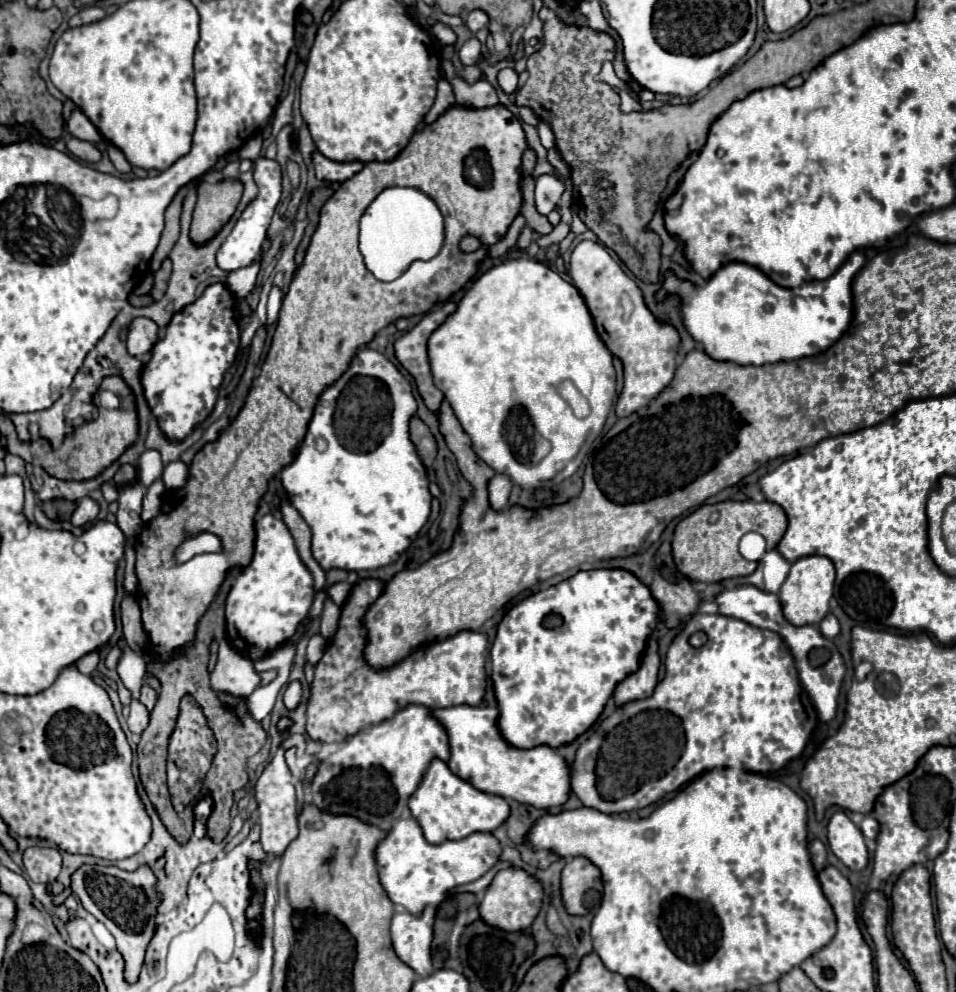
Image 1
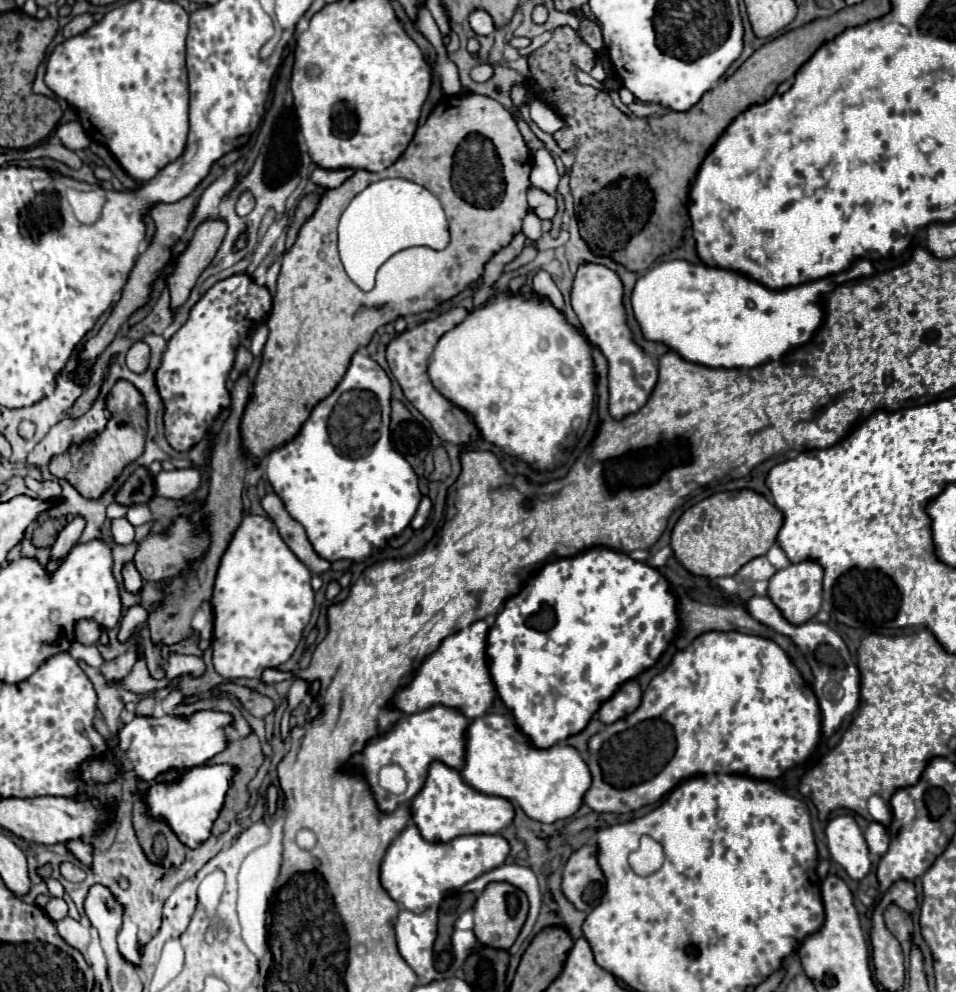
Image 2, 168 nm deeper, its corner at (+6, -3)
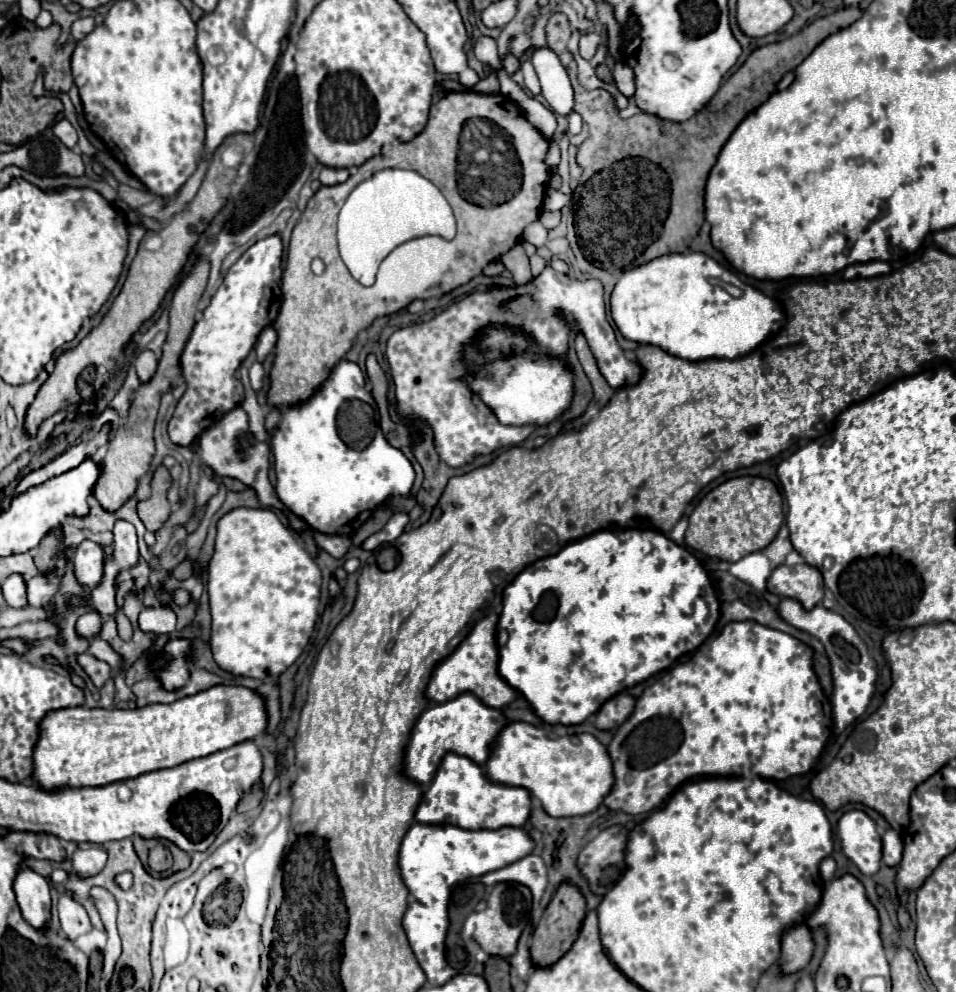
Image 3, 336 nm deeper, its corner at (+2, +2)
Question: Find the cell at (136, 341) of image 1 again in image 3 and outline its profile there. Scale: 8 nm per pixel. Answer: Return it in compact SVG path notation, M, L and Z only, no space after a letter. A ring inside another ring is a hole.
M145 350L137 356L135 360L135 370L137 370L137 376L139 376L139 382L149 382L157 370L157 358L151 350Z

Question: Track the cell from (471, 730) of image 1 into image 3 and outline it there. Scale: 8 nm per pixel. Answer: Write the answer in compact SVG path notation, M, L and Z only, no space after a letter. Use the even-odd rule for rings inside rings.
M511 722L501 730L497 742L491 746L491 756L485 764L485 770L493 782L527 788L535 798L541 800L549 816L585 816L595 812L603 802L603 798L611 792L615 782L611 756L595 736L591 734L557 736L549 726L541 728L527 722Z

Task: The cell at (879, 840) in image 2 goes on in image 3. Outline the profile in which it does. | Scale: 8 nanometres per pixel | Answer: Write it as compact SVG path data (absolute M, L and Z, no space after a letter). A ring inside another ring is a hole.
M887 830L883 834L883 862L889 868L897 868L903 856L903 838L897 830Z

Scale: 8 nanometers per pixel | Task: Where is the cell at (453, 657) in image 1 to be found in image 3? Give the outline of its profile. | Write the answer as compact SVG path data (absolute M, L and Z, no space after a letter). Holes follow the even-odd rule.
M489 614L487 618L483 618L471 630L471 634L457 646L457 650L435 668L431 682L427 686L429 700L447 702L447 700L457 698L463 692L475 694L481 702L485 702L491 708L503 708L515 700L517 690L513 686L509 686L503 678L499 678L499 670L497 670L497 666L499 666L499 650L495 644L497 620L499 620L497 614Z

